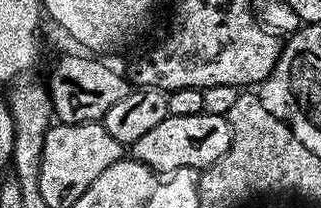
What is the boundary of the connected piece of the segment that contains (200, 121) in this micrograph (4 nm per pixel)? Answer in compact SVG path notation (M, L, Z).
M199 113L197 115L173 115L149 130L144 137L130 145L132 159L149 165L160 174L170 174L181 168L202 170L218 163L231 148L231 124L226 117Z

